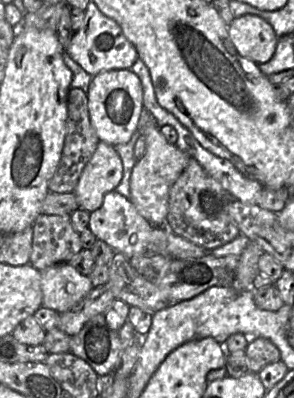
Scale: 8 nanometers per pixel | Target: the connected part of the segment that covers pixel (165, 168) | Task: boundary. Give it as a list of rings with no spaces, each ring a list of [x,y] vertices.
[[[143,108],[138,130],[145,137],[145,153],[132,169],[130,178],[131,202],[138,213],[153,226],[165,227],[167,225],[169,191],[187,167],[191,157],[181,151],[176,144],[170,144],[160,131],[151,114]]]

